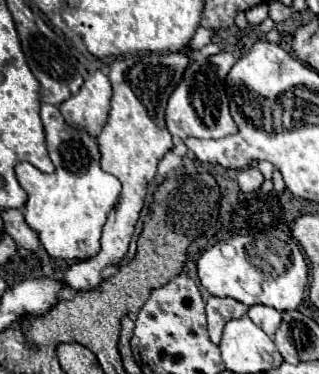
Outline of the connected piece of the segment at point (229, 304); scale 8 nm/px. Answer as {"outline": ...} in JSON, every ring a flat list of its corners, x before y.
{"outline":[[210,295,208,301,206,301,206,317,208,317,208,333,210,333,210,339,218,345,220,343,220,337,222,337,222,329,224,325,230,321,230,319,236,319,236,317,242,317,246,315,246,309,244,305,240,305,240,301,232,299,232,297,214,297]]}

